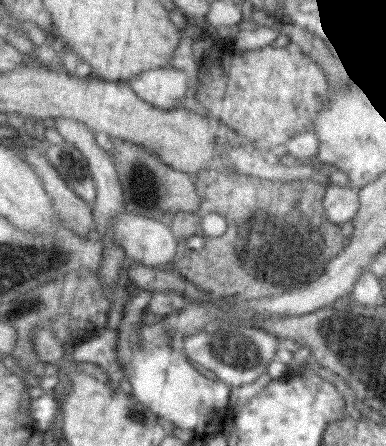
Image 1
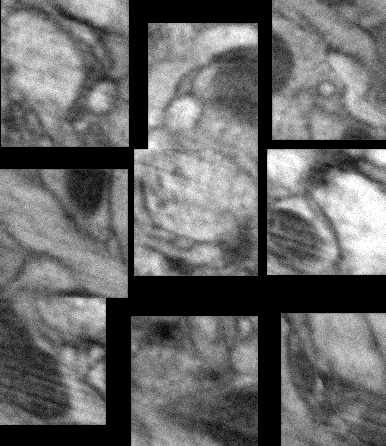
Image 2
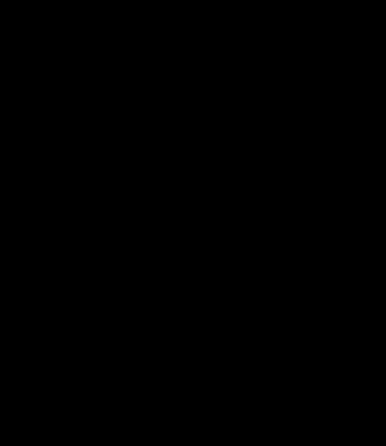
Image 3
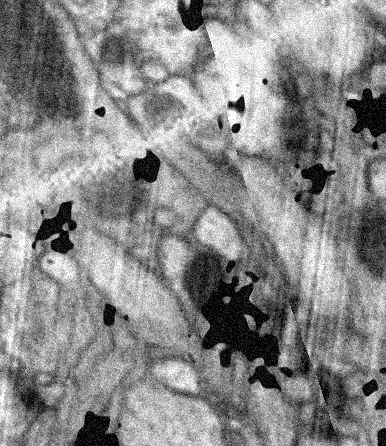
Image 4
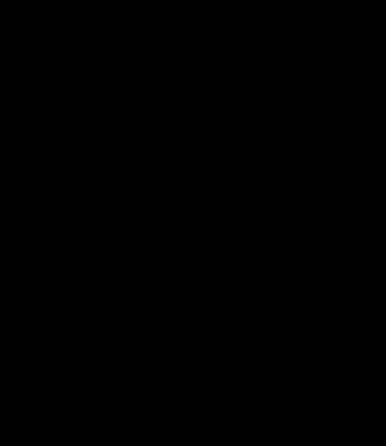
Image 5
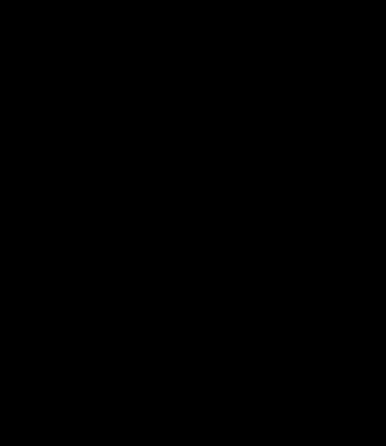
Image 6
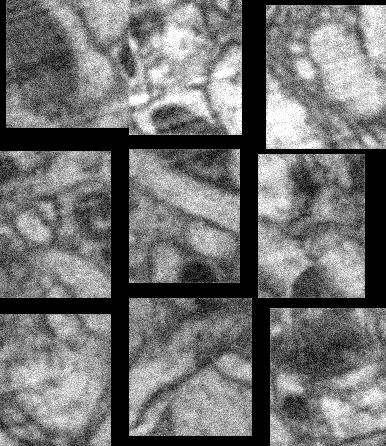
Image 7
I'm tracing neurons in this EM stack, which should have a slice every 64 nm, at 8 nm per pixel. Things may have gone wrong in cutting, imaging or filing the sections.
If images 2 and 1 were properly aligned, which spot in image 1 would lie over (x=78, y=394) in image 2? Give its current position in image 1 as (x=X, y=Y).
(x=309, y=342)

